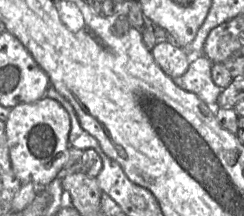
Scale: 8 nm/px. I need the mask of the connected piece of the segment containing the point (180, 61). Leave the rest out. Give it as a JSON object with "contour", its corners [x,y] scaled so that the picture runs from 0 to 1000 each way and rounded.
{"contour":[[[689,190],[643,194],[619,245],[652,310],[705,366],[746,352],[779,301],[783,264],[766,236]]]}

